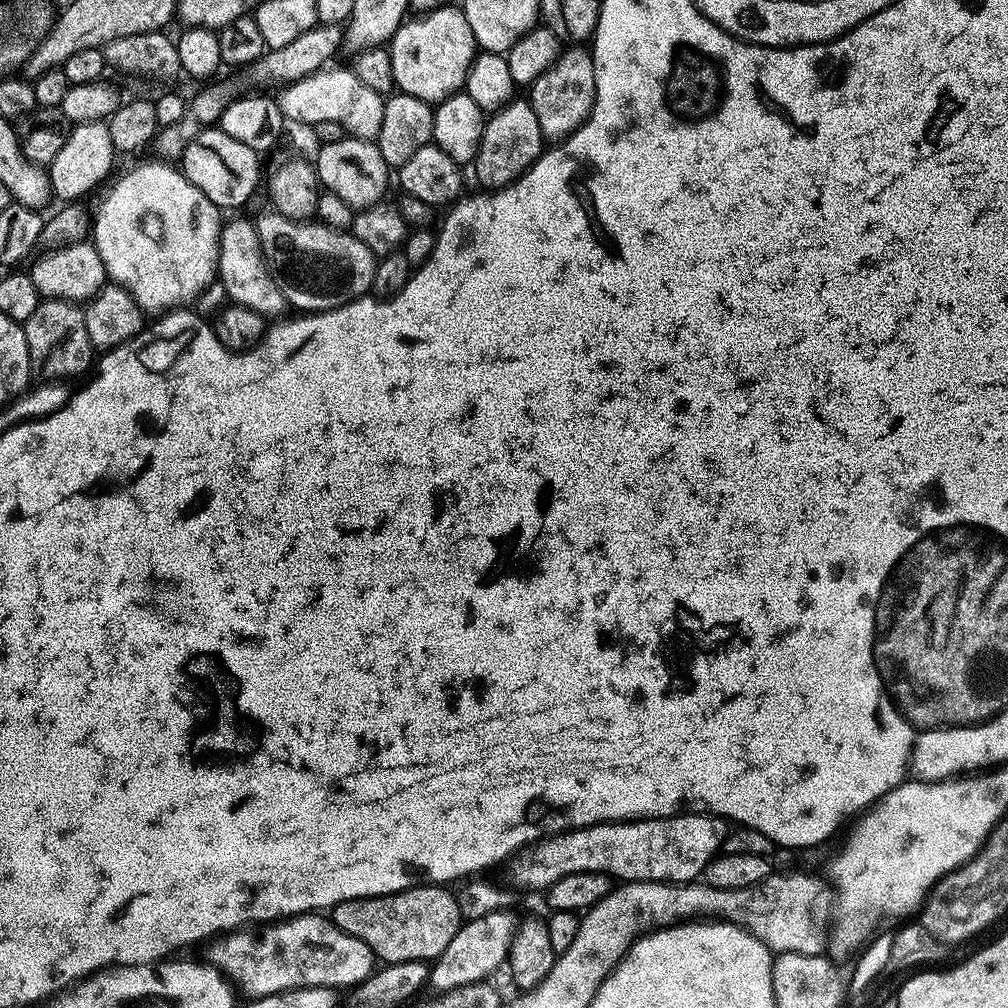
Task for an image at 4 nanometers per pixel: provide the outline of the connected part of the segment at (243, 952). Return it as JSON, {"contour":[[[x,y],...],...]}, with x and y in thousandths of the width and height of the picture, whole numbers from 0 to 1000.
{"contour":[[[307,907],[305,909],[288,909],[285,913],[279,913],[277,915],[267,916],[265,919],[259,920],[258,925],[246,925],[250,923],[235,923],[229,925],[218,932],[215,932],[210,938],[210,941],[207,942],[205,951],[209,955],[213,956],[218,962],[224,965],[235,977],[239,976],[242,980],[247,980],[250,983],[251,989],[255,988],[267,988],[273,984],[286,984],[290,980],[328,980],[330,982],[338,982],[337,980],[345,980],[350,978],[356,978],[361,975],[375,960],[374,948],[367,942],[367,938],[363,938],[363,935],[359,935],[355,931],[351,931],[347,927],[343,927],[339,922],[334,919],[328,911],[321,907]]]}

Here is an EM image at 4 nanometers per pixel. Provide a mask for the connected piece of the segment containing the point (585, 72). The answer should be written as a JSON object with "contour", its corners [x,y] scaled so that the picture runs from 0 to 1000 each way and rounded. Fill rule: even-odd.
{"contour":[[[563,46],[557,51],[548,64],[541,69],[526,85],[526,98],[530,114],[534,116],[534,125],[538,129],[541,140],[555,141],[566,135],[568,131],[579,124],[580,119],[587,111],[591,100],[591,76],[589,75],[589,62],[586,51],[579,46]]]}

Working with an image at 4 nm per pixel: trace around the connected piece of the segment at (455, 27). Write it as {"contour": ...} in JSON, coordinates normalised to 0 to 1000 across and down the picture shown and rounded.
{"contour":[[[438,6],[428,9],[424,14],[418,16],[421,16],[418,20],[402,19],[397,28],[390,33],[387,43],[384,45],[387,65],[391,71],[390,84],[405,95],[426,101],[436,101],[444,95],[449,95],[463,84],[464,67],[474,55],[472,39],[470,30],[464,28],[459,7]]]}

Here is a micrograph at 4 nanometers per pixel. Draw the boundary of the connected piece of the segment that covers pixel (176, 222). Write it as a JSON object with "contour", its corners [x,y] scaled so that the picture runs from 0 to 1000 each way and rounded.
{"contour":[[[162,158],[135,163],[107,187],[90,219],[89,234],[103,261],[106,277],[119,282],[137,300],[144,311],[159,312],[193,299],[216,272],[218,261],[219,207],[192,181],[183,176],[174,162]]]}

